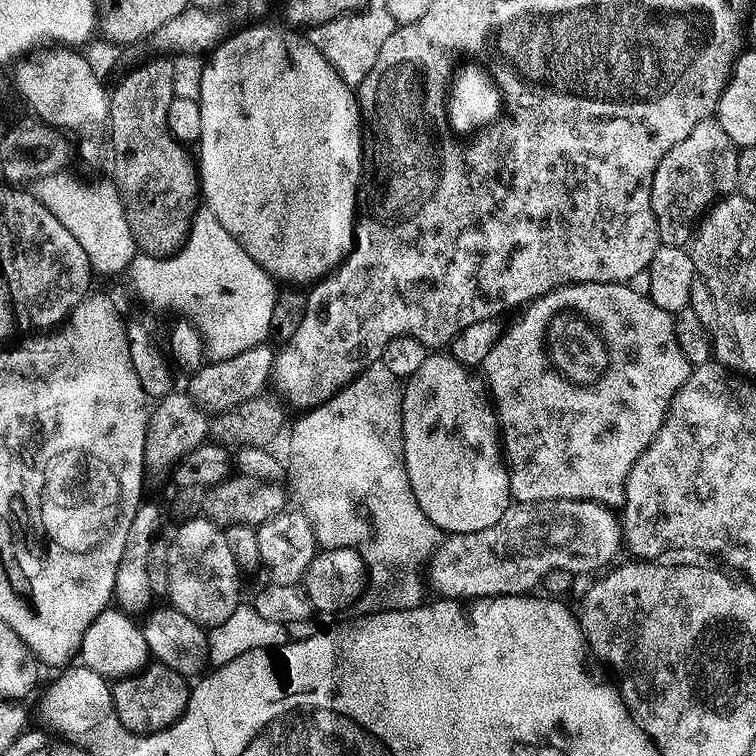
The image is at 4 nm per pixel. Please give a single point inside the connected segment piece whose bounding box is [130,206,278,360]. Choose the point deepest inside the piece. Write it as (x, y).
(222, 291)

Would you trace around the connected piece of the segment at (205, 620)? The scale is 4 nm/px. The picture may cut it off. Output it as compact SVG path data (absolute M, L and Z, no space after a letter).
M201 514L188 518L170 540L170 590L167 599L186 618L198 625L213 626L226 622L242 604L240 576L234 550L228 541L227 531L221 525Z

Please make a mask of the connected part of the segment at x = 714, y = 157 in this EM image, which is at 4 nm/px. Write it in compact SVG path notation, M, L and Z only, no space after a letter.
M711 116L698 122L690 134L662 158L651 184L651 209L654 210L661 245L685 247L708 208L737 191L739 153L720 121Z

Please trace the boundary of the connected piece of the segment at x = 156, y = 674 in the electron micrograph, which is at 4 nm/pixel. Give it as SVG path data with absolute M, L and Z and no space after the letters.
M152 662L133 672L130 676L119 677L119 679L111 685L111 690L112 705L118 714L118 722L122 722L122 726L126 726L126 730L136 732L139 736L145 736L147 732L157 732L163 728L169 728L169 726L180 717L184 712L185 706L188 704L190 684L180 673L170 670L164 664Z

